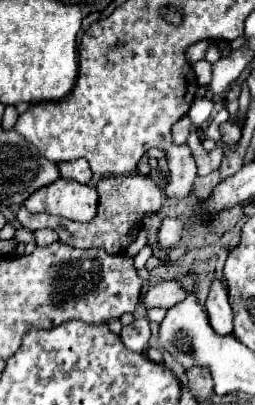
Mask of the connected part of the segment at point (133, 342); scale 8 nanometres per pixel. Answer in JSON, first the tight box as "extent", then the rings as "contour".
{"extent":[120,318,150,352],"contour":[[[138,318],[132,324],[124,326],[120,332],[122,344],[132,350],[132,352],[146,352],[148,350],[148,340],[150,340],[150,326],[148,318]]]}

